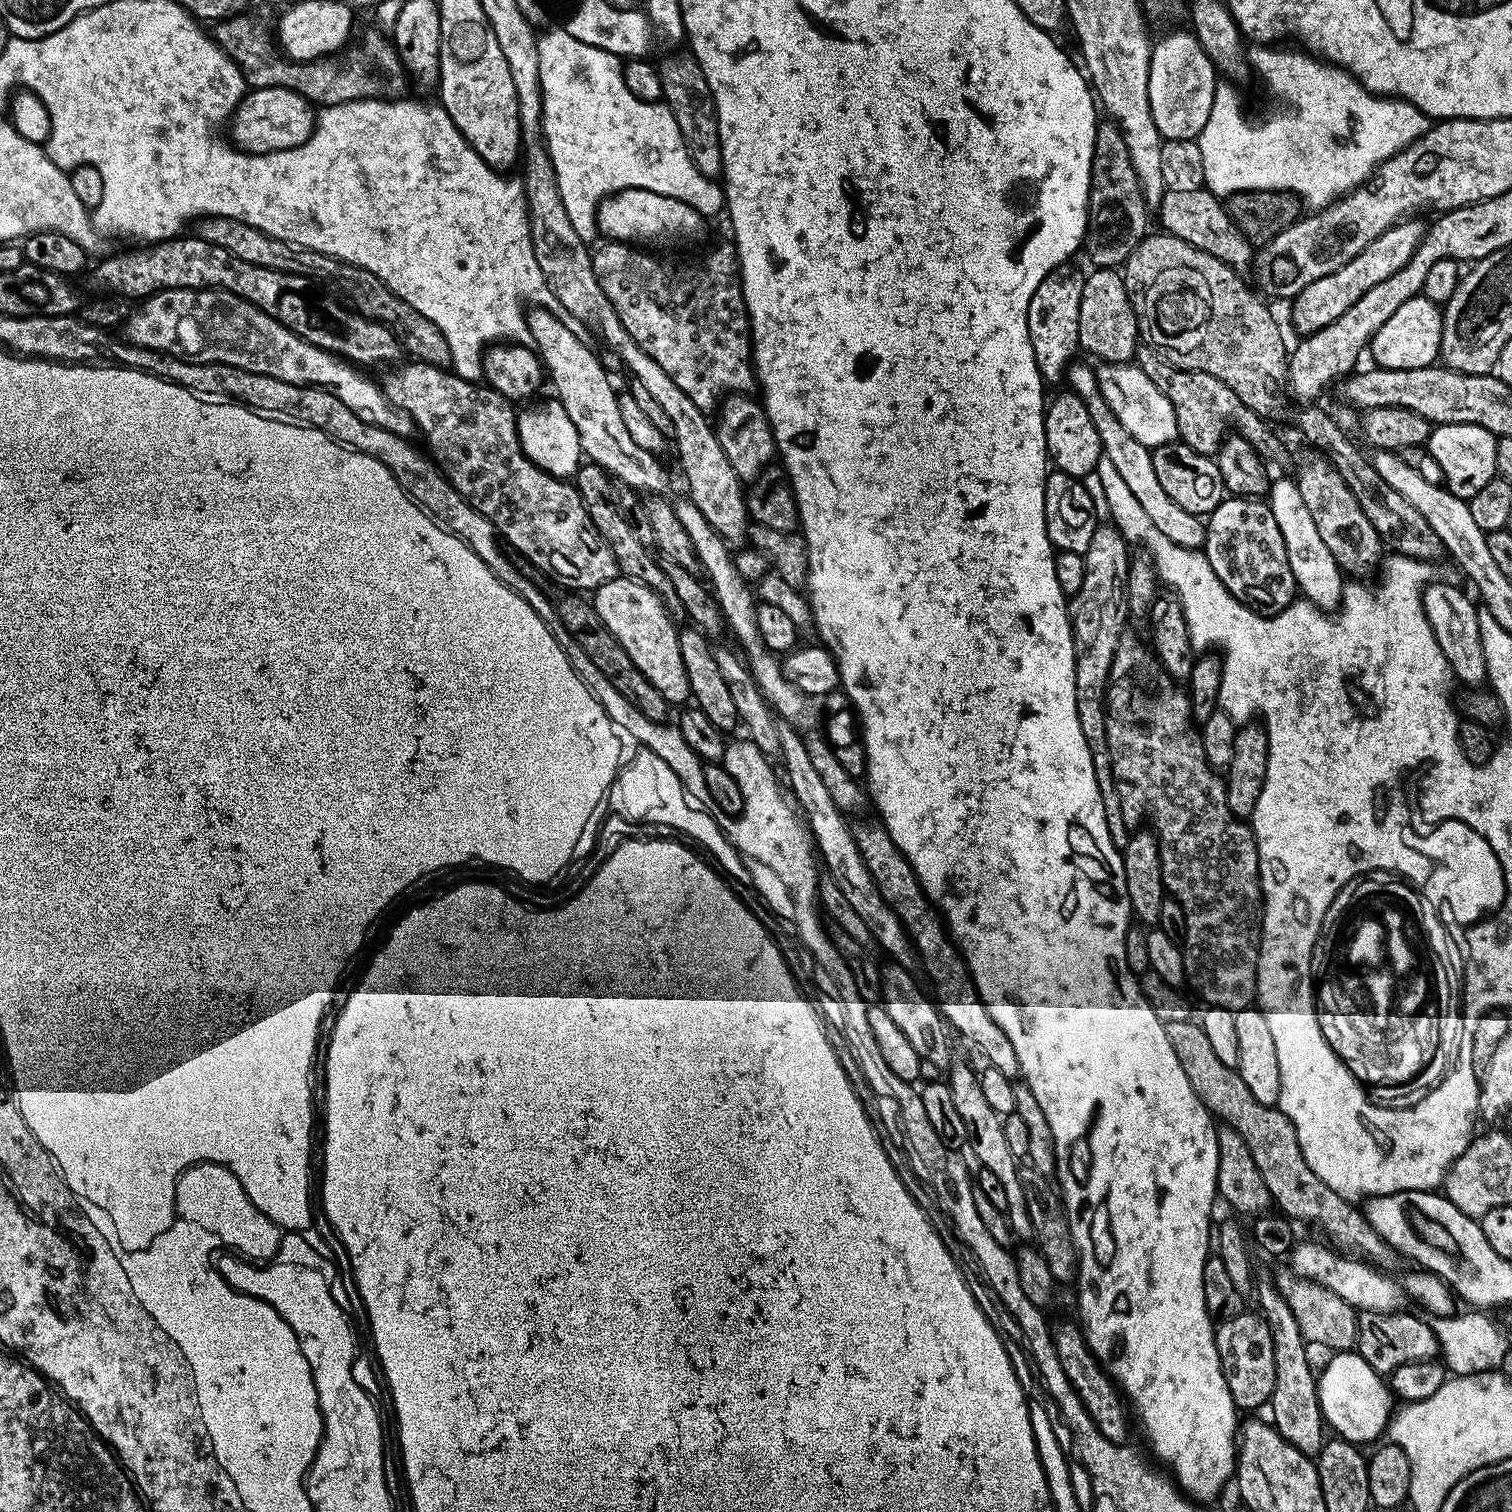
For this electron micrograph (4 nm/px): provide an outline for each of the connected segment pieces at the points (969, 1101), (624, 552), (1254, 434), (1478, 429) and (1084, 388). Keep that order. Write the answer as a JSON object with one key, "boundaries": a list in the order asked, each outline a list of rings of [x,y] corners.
{"boundaries":[[[[953,1063],[952,1067],[947,1069],[946,1083],[950,1086],[950,1095],[954,1098],[954,1107],[957,1108],[958,1114],[962,1117],[962,1123],[966,1125],[967,1147],[972,1148],[973,1154],[976,1155],[977,1165],[995,1174],[1002,1182],[1002,1187],[1006,1189],[1006,1206],[1008,1207],[1006,1215],[1011,1228],[1011,1235],[1016,1238],[1021,1236],[1022,1239],[1020,1240],[1024,1242],[1031,1241],[1035,1234],[1034,1226],[1030,1222],[1022,1182],[1019,1180],[1018,1158],[1014,1154],[1010,1154],[1006,1143],[1003,1119],[986,1103],[986,1097],[982,1095],[982,1086],[978,1074],[969,1063]]],[[[584,462],[581,463],[580,468],[576,472],[574,483],[578,494],[582,498],[582,502],[586,506],[586,510],[590,514],[590,518],[594,522],[594,526],[598,530],[601,540],[605,540],[610,546],[610,550],[620,567],[620,575],[629,576],[634,582],[642,582],[642,586],[654,590],[654,594],[658,594],[658,598],[666,606],[670,618],[677,622],[683,621],[685,613],[682,601],[675,594],[674,585],[667,578],[661,561],[659,559],[652,560],[653,553],[649,548],[637,541],[629,523],[623,521],[623,514],[620,513],[619,506],[616,504],[615,499],[613,499],[613,477],[602,466],[591,462]]],[[[1148,346],[1137,347],[1134,360],[1144,371],[1146,378],[1150,378],[1150,382],[1154,382],[1154,386],[1158,386],[1158,390],[1162,390],[1162,394],[1166,394],[1166,398],[1170,398],[1170,406],[1174,406],[1174,418],[1179,439],[1192,447],[1198,454],[1215,457],[1226,435],[1225,420],[1226,423],[1236,427],[1233,429],[1239,435],[1244,436],[1246,442],[1255,446],[1261,457],[1267,458],[1269,461],[1283,458],[1284,448],[1280,445],[1279,438],[1268,429],[1271,428],[1269,421],[1260,417],[1254,410],[1247,408],[1242,402],[1242,398],[1238,398],[1238,394],[1234,394],[1234,390],[1230,390],[1230,386],[1226,386],[1226,382],[1205,372],[1184,372],[1181,368],[1175,368],[1173,364],[1165,361],[1159,351]]],[[[1438,424],[1428,433],[1426,441],[1427,455],[1438,462],[1443,487],[1458,498],[1468,500],[1486,482],[1497,479],[1496,442],[1497,435],[1480,425],[1472,424]]],[[[1076,363],[1068,365],[1066,384],[1071,391],[1082,398],[1082,402],[1086,402],[1086,410],[1090,410],[1090,418],[1094,418],[1094,430],[1098,430],[1102,455],[1110,458],[1110,462],[1114,462],[1114,470],[1118,470],[1118,474],[1126,481],[1130,494],[1138,498],[1138,506],[1146,510],[1150,522],[1154,522],[1154,526],[1158,526],[1158,530],[1162,530],[1162,534],[1166,534],[1170,542],[1183,548],[1203,549],[1205,521],[1182,510],[1182,506],[1178,506],[1178,502],[1174,502],[1174,498],[1170,498],[1170,494],[1162,490],[1162,482],[1158,482],[1158,474],[1154,474],[1152,449],[1139,444],[1134,434],[1130,434],[1130,430],[1126,430],[1126,426],[1122,426],[1122,422],[1110,410],[1110,406],[1100,393],[1100,384],[1096,381],[1096,368],[1093,365]]]]}

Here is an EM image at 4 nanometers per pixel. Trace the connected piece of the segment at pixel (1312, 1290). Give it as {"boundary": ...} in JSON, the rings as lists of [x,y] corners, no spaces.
{"boundary":[[[1291,1267],[1275,1272],[1274,1279],[1276,1288],[1286,1300],[1294,1318],[1298,1322],[1299,1332],[1305,1343],[1318,1344],[1330,1348],[1332,1352],[1351,1351],[1357,1345],[1357,1322],[1359,1315],[1357,1309],[1352,1308],[1349,1303],[1332,1290],[1328,1290],[1320,1283],[1302,1278]]]}

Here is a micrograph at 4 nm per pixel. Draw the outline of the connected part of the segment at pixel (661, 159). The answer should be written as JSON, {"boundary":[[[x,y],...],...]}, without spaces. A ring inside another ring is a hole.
{"boundary":[[[567,27],[552,28],[538,39],[540,89],[544,95],[544,141],[556,175],[556,185],[562,194],[562,206],[578,230],[578,238],[592,242],[598,236],[596,210],[607,196],[615,192],[641,188],[666,194],[686,202],[698,214],[711,218],[725,211],[723,187],[694,164],[682,142],[682,130],[674,122],[674,114],[663,102],[651,104],[630,94],[624,81],[624,64],[621,57],[610,54],[598,46],[586,46],[568,32]]]}

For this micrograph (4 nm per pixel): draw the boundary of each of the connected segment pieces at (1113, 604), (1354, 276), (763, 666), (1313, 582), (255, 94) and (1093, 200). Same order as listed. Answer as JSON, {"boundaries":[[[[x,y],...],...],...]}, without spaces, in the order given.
{"boundaries":[[[[1111,522],[1101,523],[1094,530],[1094,538],[1090,538],[1088,551],[1083,553],[1086,574],[1082,574],[1082,587],[1068,601],[1068,619],[1072,622],[1072,641],[1076,647],[1076,669],[1072,675],[1072,700],[1078,706],[1078,726],[1082,726],[1082,738],[1086,738],[1086,746],[1090,746],[1090,758],[1094,762],[1094,778],[1098,778],[1098,790],[1102,794],[1102,806],[1106,810],[1106,826],[1110,826],[1110,838],[1117,848],[1123,850],[1130,837],[1130,830],[1122,822],[1122,806],[1118,798],[1118,790],[1112,773],[1110,746],[1106,742],[1106,718],[1104,717],[1104,695],[1108,689],[1110,666],[1114,662],[1114,654],[1120,645],[1120,637],[1125,635],[1124,619],[1129,619],[1128,562],[1130,545],[1116,525]]],[[[1420,218],[1403,219],[1385,233],[1379,234],[1378,238],[1375,238],[1374,242],[1370,242],[1356,258],[1346,262],[1346,266],[1342,266],[1340,270],[1327,274],[1324,278],[1318,278],[1317,281],[1310,282],[1310,286],[1300,289],[1295,293],[1293,300],[1296,301],[1292,304],[1293,326],[1300,331],[1300,334],[1317,332],[1330,326],[1330,322],[1334,322],[1334,318],[1346,314],[1346,310],[1350,310],[1350,306],[1354,306],[1354,302],[1358,302],[1358,298],[1362,298],[1362,294],[1366,294],[1366,290],[1370,290],[1370,286],[1375,286],[1376,283],[1390,278],[1390,274],[1402,270],[1402,266],[1406,266],[1406,262],[1410,262],[1414,250],[1418,250],[1425,231],[1425,221],[1420,221]]],[[[681,498],[680,501],[675,501],[674,507],[678,522],[682,522],[682,526],[686,526],[686,534],[690,534],[690,542],[694,542],[703,573],[707,573],[712,582],[710,590],[714,595],[716,605],[726,619],[727,627],[729,629],[732,627],[737,642],[744,647],[743,655],[746,657],[748,671],[752,673],[757,686],[763,692],[764,699],[768,701],[773,713],[783,723],[800,726],[800,723],[808,716],[809,697],[786,679],[784,671],[780,668],[780,660],[762,642],[762,634],[758,630],[756,621],[757,597],[754,595],[749,581],[744,580],[742,574],[738,574],[733,553],[731,551],[728,553],[729,545],[710,526],[710,522],[706,522],[706,518],[702,518],[702,510],[698,510],[698,506],[694,506],[692,500]]],[[[1273,479],[1266,500],[1272,507],[1274,521],[1278,522],[1278,529],[1285,540],[1290,570],[1293,571],[1296,587],[1302,593],[1303,599],[1325,610],[1339,609],[1340,600],[1344,596],[1345,577],[1342,575],[1342,569],[1336,564],[1334,554],[1330,554],[1330,549],[1326,547],[1326,542],[1318,538],[1314,517],[1310,514],[1306,502],[1302,502],[1302,490],[1298,490],[1295,479]]],[[[253,88],[241,100],[236,111],[232,113],[230,132],[232,128],[231,143],[242,152],[251,152],[254,156],[261,156],[267,152],[281,152],[287,148],[302,146],[312,137],[316,128],[317,109],[302,94],[294,94],[294,90],[285,88]]],[[[1108,118],[1101,119],[1096,125],[1088,191],[1089,226],[1083,251],[1088,251],[1096,268],[1119,269],[1149,231],[1150,209],[1144,202],[1144,192],[1140,189],[1138,174],[1134,172],[1130,150],[1126,150],[1126,138],[1122,138],[1122,130]]]]}

